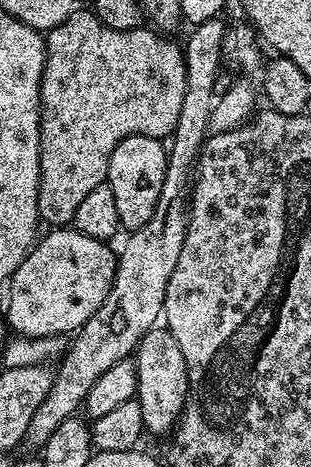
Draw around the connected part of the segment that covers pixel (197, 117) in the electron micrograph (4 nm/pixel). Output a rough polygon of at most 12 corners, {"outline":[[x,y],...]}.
{"outline":[[226,25],[183,46],[186,99],[150,223],[59,358],[27,440],[43,447],[161,320],[210,133]]}

